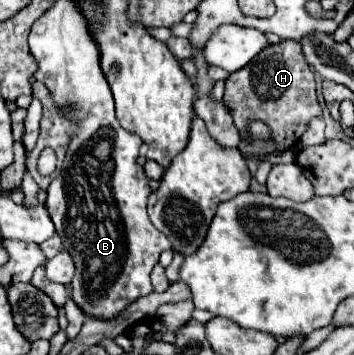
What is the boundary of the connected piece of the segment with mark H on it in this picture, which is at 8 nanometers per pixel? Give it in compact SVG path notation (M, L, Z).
M284 39L280 45L264 49L244 69L232 73L224 83L224 107L230 111L240 137L246 137L246 125L250 121L264 121L270 125L270 133L274 141L278 141L278 147L292 149L300 141L310 119L322 117L314 73L304 59L302 45Z

